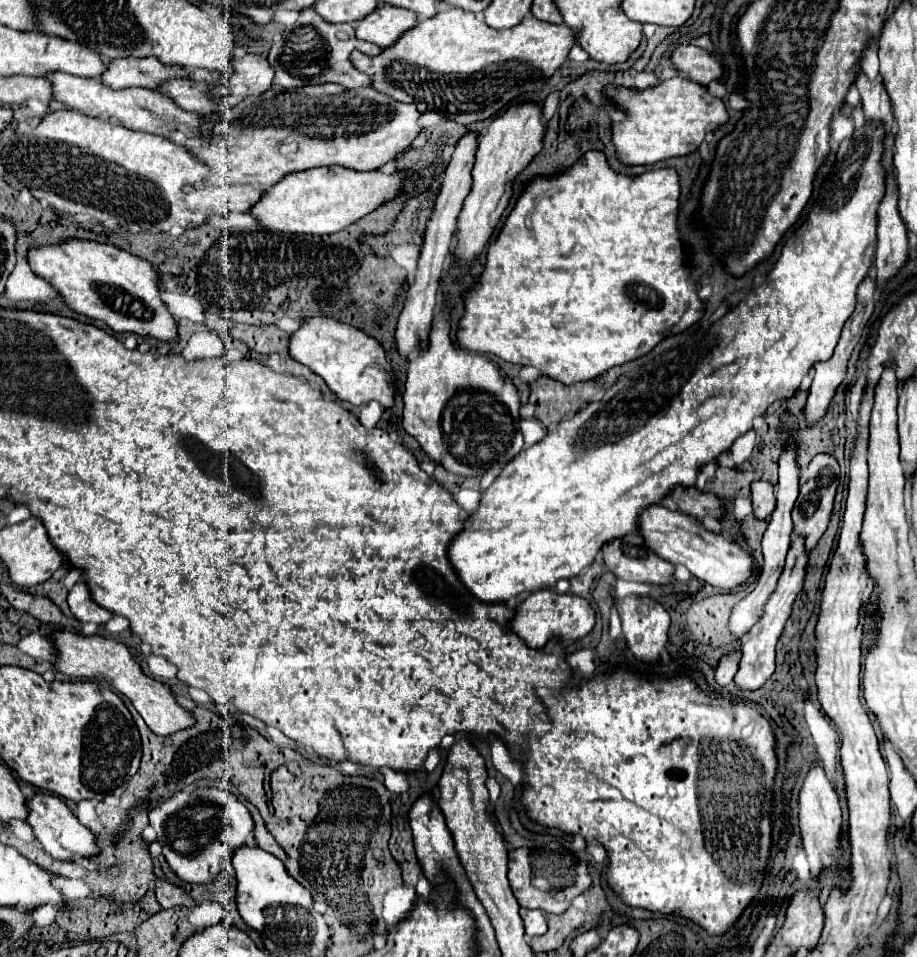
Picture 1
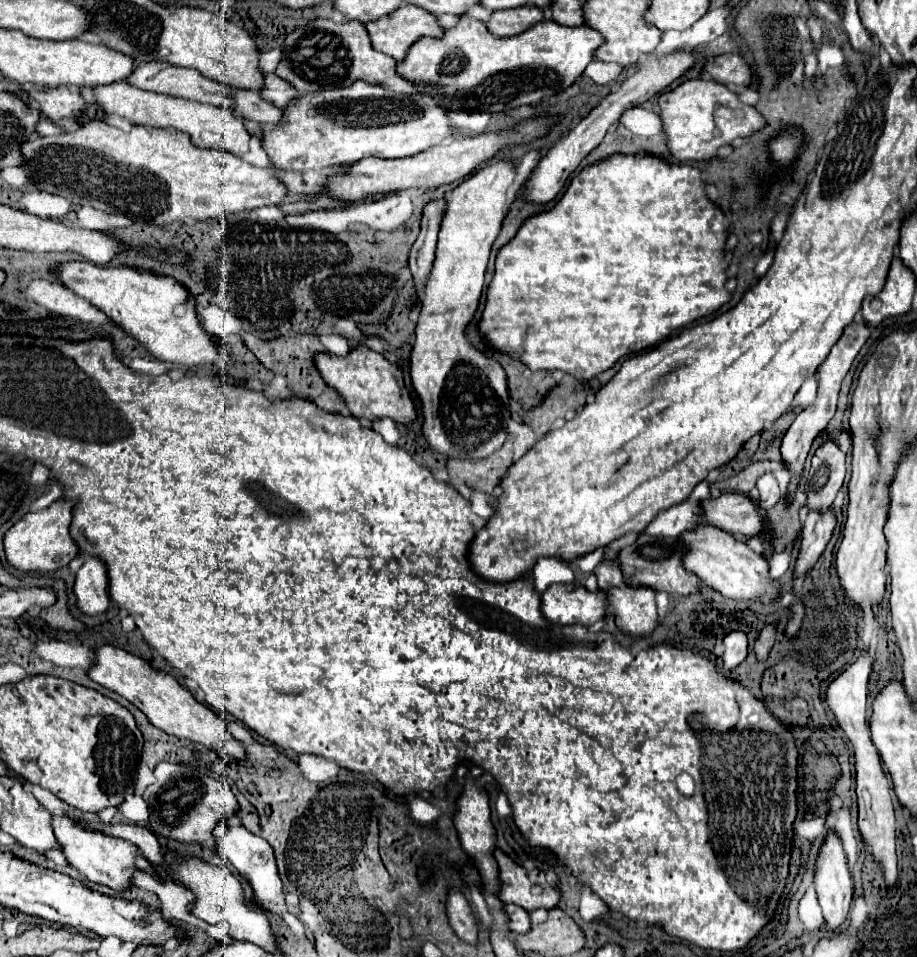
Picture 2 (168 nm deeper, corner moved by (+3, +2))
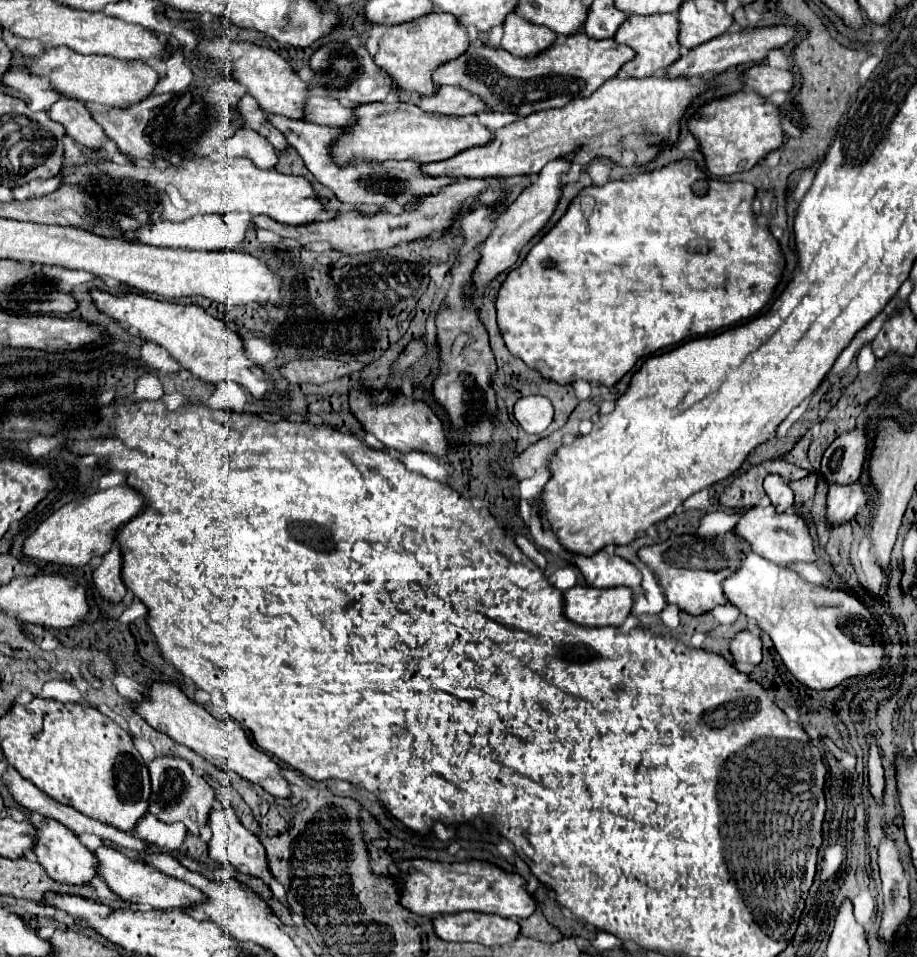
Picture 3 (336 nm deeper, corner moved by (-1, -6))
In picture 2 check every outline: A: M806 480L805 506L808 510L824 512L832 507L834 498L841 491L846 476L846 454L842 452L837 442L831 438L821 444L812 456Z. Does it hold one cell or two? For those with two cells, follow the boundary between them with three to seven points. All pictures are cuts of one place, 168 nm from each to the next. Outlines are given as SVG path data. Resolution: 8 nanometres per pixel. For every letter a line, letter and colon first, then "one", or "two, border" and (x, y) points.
A: one

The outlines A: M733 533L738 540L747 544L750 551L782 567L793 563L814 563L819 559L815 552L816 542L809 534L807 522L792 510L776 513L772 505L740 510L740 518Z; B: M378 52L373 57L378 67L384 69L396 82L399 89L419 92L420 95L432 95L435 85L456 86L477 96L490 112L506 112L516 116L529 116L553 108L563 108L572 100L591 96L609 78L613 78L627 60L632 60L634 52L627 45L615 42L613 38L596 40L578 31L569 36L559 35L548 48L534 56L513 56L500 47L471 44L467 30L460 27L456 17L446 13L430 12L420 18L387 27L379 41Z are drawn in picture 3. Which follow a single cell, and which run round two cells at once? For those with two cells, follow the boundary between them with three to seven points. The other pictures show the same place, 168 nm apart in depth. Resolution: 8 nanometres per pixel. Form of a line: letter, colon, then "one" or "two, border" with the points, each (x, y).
A: one
B: two, border (471, 45), (457, 56), (443, 61), (431, 73), (431, 80), (435, 84)

